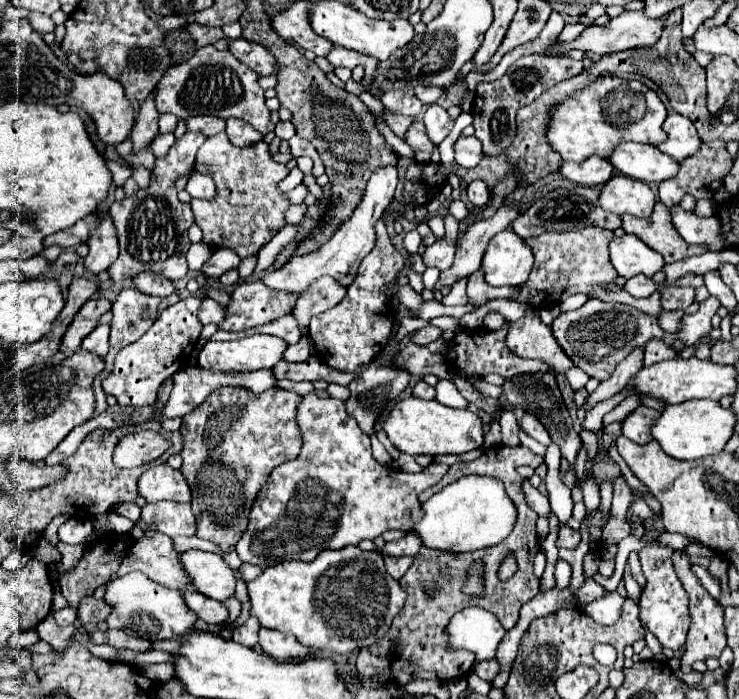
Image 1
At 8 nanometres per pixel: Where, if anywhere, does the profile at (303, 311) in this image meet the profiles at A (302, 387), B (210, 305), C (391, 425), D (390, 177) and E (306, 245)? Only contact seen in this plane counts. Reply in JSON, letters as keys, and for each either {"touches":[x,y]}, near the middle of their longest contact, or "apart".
{"A":"apart","B":"apart","C":"apart","D":{"touches":[319,279]},"E":"apart"}

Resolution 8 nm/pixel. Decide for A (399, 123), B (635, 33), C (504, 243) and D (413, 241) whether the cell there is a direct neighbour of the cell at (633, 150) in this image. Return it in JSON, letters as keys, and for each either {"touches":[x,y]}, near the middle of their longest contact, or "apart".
{"A":"apart","B":"apart","C":"apart","D":"apart"}

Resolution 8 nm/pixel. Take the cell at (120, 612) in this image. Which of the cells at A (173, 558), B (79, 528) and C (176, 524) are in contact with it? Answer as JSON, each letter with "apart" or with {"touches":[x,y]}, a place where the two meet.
{"A":{"touches":[151,579]},"B":"apart","C":"apart"}

